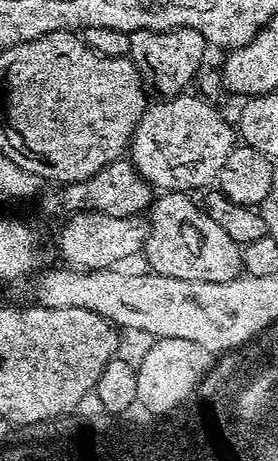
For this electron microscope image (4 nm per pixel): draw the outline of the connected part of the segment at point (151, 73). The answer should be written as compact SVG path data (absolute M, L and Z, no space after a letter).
M191 27L182 29L168 29L160 33L144 29L129 34L128 58L137 65L137 70L145 78L146 82L162 98L180 97L186 92L185 89L193 81L193 76L201 69L205 61L205 49L207 42L199 31Z

